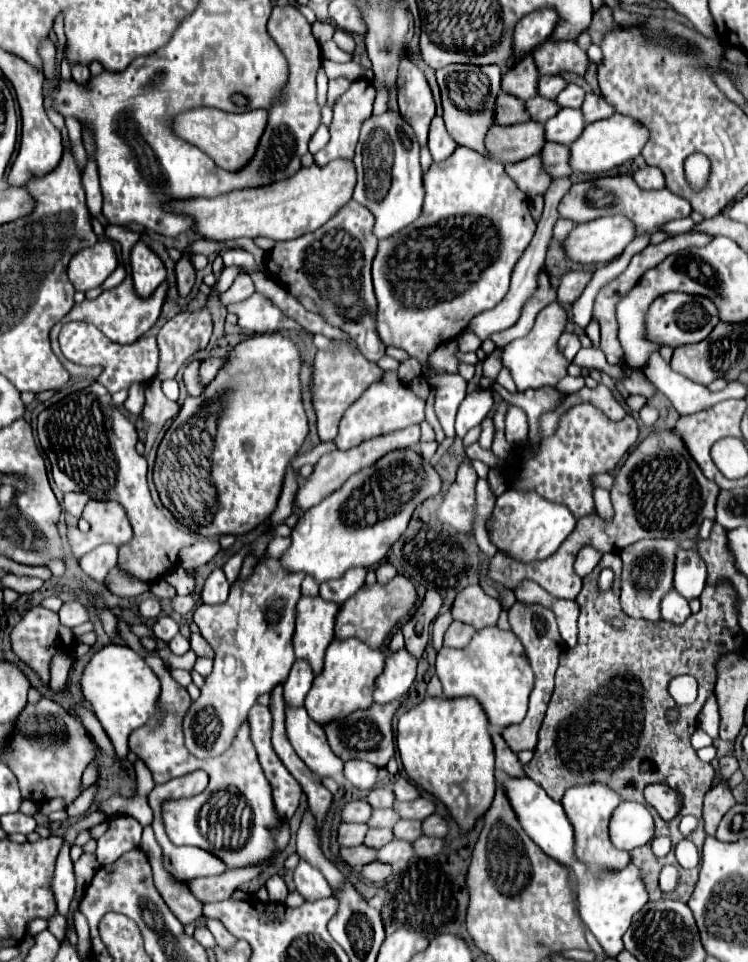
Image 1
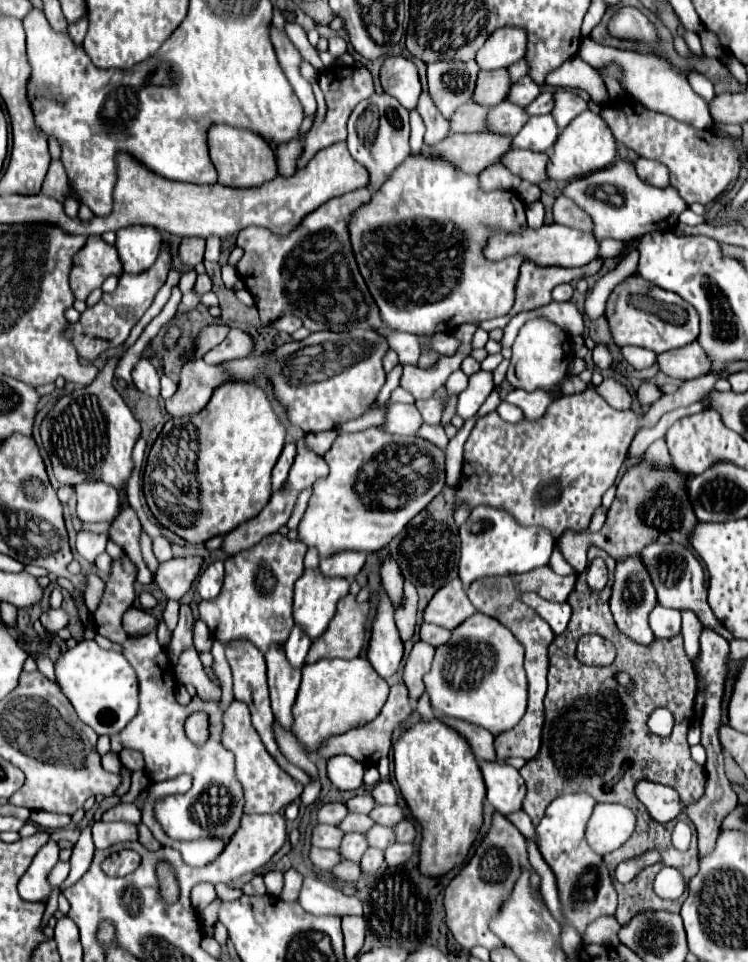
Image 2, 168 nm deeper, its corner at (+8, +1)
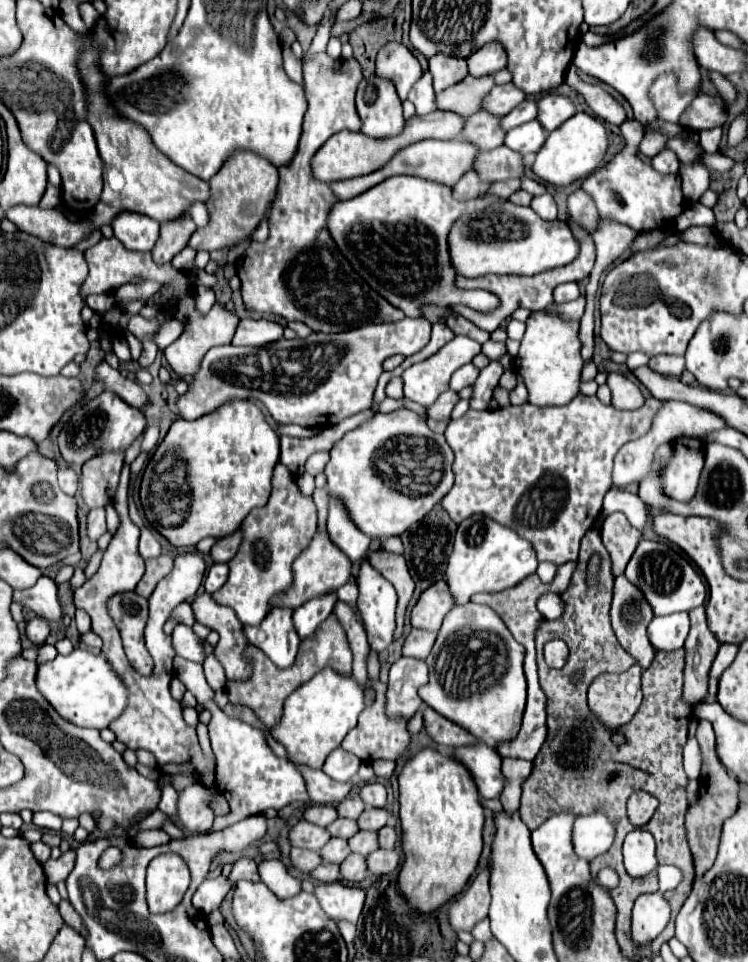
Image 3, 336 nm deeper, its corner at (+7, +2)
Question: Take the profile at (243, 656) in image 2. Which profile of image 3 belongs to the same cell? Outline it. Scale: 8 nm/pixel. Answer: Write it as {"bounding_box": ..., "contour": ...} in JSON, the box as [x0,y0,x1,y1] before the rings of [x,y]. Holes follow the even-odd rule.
{"bounding_box":[192,592,250,680],"contour":[[[208,592],[198,594],[192,602],[194,620],[216,630],[220,642],[214,648],[214,656],[224,666],[228,680],[244,680],[250,676],[250,664],[244,658],[244,648],[248,640],[242,636],[242,624],[236,618],[236,612],[228,606],[218,604]]]}

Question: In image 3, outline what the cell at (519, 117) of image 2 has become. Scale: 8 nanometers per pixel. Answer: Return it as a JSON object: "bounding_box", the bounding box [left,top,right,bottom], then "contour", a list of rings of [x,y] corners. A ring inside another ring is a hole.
{"bounding_box":[462,112,506,152],"contour":[[[476,112],[464,120],[462,140],[474,144],[480,152],[494,150],[502,144],[506,132],[500,128],[500,118],[490,116],[488,112]]]}

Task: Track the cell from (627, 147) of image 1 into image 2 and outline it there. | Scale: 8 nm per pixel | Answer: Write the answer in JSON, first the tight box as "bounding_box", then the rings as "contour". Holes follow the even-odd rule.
{"bounding_box":[547,111,617,181],"contour":[[[589,111],[577,117],[577,121],[573,121],[573,125],[569,125],[565,131],[561,131],[561,137],[557,139],[557,145],[549,157],[547,173],[549,173],[549,179],[569,181],[569,179],[585,177],[587,173],[605,169],[615,161],[615,157],[617,157],[617,141],[609,125],[599,117],[599,113]]]}

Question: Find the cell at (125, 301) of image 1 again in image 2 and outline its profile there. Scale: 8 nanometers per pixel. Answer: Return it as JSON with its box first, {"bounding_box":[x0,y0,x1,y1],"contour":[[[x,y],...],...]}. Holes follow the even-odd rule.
{"bounding_box":[63,245,171,361],"contour":[[[163,245],[163,249],[161,249],[153,269],[149,269],[149,273],[141,273],[137,277],[123,273],[119,277],[119,285],[113,293],[103,293],[99,303],[95,303],[93,307],[87,307],[81,313],[77,323],[69,323],[63,335],[73,343],[73,347],[77,349],[77,355],[81,359],[95,361],[107,349],[125,343],[133,325],[143,317],[143,313],[151,307],[157,291],[165,285],[169,269],[171,269],[171,255],[169,255],[169,247]]]}

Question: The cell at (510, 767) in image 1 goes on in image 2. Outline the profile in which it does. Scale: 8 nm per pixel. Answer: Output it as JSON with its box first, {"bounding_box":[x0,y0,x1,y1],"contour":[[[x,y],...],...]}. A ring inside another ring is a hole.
{"bounding_box":[441,717,497,761],"contour":[[[441,717],[441,719],[447,725],[451,725],[453,729],[457,729],[469,741],[477,761],[497,761],[495,747],[493,747],[495,737],[487,729],[473,725],[473,723],[467,723],[467,721],[461,721],[461,719],[453,719],[453,717]]]}

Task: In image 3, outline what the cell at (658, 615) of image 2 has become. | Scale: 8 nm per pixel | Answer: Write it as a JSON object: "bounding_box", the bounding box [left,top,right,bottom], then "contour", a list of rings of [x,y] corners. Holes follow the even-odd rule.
{"bounding_box":[648,612,688,650],"contour":[[[688,612],[656,616],[648,626],[648,638],[654,650],[676,650],[682,648],[688,636]]]}

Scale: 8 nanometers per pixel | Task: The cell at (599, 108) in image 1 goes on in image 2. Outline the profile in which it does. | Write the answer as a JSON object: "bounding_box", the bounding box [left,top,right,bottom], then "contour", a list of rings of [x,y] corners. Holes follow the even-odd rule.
{"bounding_box":[553,89,589,129],"contour":[[[557,89],[555,97],[557,97],[557,107],[553,109],[553,117],[559,129],[565,129],[577,115],[589,109],[589,103],[583,97],[579,97],[579,93],[573,89]]]}

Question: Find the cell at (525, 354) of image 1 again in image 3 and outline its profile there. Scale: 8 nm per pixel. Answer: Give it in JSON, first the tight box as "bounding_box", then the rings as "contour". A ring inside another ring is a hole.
{"bounding_box":[516,312,584,406],"contour":[[[532,312],[526,320],[526,334],[522,338],[520,352],[516,356],[516,370],[524,378],[528,388],[528,402],[536,406],[564,406],[576,394],[580,386],[580,372],[584,360],[580,356],[580,320],[562,318],[558,312]]]}

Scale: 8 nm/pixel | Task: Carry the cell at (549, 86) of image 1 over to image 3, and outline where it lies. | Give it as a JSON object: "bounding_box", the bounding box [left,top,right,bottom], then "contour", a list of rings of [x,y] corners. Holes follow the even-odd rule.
{"bounding_box":[482,84,526,116],"contour":[[[504,84],[504,86],[494,86],[486,98],[482,100],[482,110],[492,114],[492,116],[506,116],[508,112],[512,112],[522,100],[526,98],[526,94],[518,88],[514,88],[514,84]]]}

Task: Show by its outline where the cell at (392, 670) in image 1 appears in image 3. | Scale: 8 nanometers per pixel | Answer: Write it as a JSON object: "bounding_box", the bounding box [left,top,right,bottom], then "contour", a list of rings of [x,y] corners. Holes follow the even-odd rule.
{"bounding_box":[358,560,396,652],"contour":[[[362,560],[358,570],[358,610],[364,618],[368,642],[372,650],[380,652],[392,644],[394,632],[394,610],[396,610],[396,592],[394,586],[376,572],[368,560]]]}

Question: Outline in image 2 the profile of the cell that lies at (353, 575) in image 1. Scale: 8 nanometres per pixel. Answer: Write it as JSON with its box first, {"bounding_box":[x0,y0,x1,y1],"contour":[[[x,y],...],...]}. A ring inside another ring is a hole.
{"bounding_box":[319,553,365,579],"contour":[[[341,553],[341,557],[329,557],[329,561],[321,561],[319,569],[325,577],[343,577],[353,579],[365,563],[365,553]]]}

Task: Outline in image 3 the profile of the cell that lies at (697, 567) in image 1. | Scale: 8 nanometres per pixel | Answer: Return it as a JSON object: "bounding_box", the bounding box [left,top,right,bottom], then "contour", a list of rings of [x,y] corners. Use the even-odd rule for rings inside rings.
{"bounding_box":[624,540,706,616],"contour":[[[642,540],[632,554],[624,576],[642,590],[644,598],[654,610],[654,616],[666,616],[674,612],[688,612],[696,606],[704,604],[706,598],[706,588],[700,578],[700,574],[694,570],[694,566],[686,560],[682,552],[676,548],[662,544],[662,542],[652,542],[652,540]]]}

